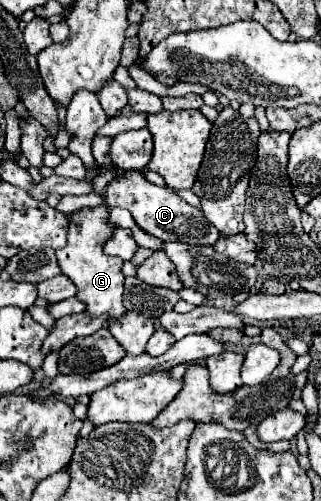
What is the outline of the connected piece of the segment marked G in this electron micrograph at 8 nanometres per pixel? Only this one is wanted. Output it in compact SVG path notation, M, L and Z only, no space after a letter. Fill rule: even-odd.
M106 204L76 210L70 216L66 248L56 250L56 256L58 256L62 274L68 276L78 288L76 298L86 302L86 306L88 306L86 312L90 316L108 314L110 318L116 318L126 312L126 308L122 304L122 292L124 292L122 264L124 262L122 262L122 258L104 254L104 242L108 242L116 230L116 226L108 222L108 214L110 214L110 208Z

